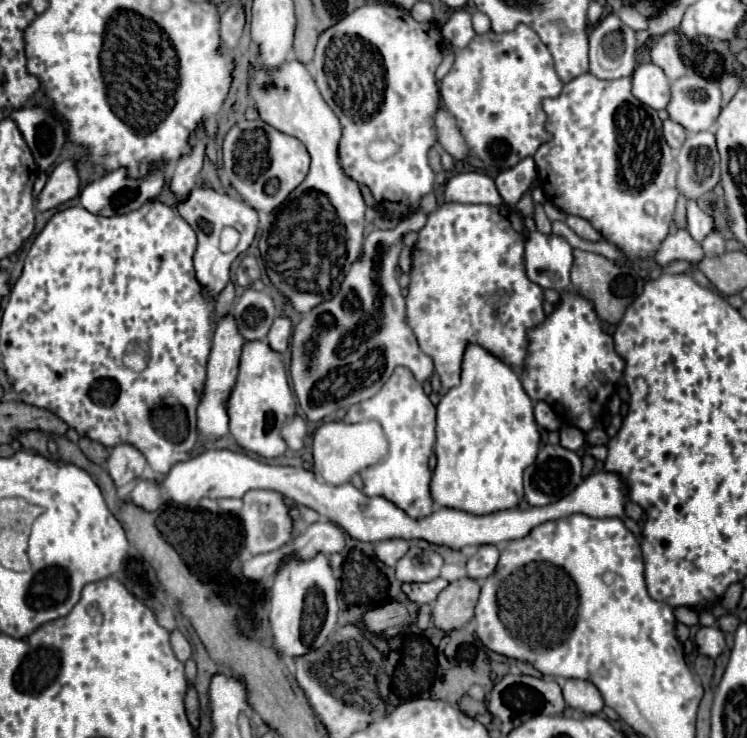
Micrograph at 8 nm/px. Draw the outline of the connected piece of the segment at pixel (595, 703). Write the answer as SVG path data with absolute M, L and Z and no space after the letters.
M566 679L566 685L562 687L562 695L568 707L582 709L586 715L598 713L604 707L600 691L584 679Z

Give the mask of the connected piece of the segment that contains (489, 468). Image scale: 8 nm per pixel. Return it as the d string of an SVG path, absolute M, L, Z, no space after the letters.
M468 343L462 361L462 379L458 387L448 389L438 403L438 423L436 423L436 469L432 473L432 497L442 507L456 507L462 511L472 511L474 515L486 515L500 509L512 509L524 497L522 473L536 459L540 447L540 431L532 415L534 403L528 399L526 391L514 369L500 357L492 355L488 349Z

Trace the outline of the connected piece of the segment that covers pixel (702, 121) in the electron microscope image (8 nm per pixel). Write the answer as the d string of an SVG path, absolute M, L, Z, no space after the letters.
M688 75L676 79L672 85L672 99L666 107L670 119L684 125L690 133L714 129L714 119L722 109L722 93L716 83Z

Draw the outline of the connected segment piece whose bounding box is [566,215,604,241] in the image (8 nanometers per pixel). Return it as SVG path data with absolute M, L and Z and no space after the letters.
M568 217L566 219L566 223L568 223L568 227L572 227L572 231L578 235L578 237L582 237L582 239L586 239L586 241L602 241L604 237L600 235L600 231L596 231L586 219L582 219L582 217Z

